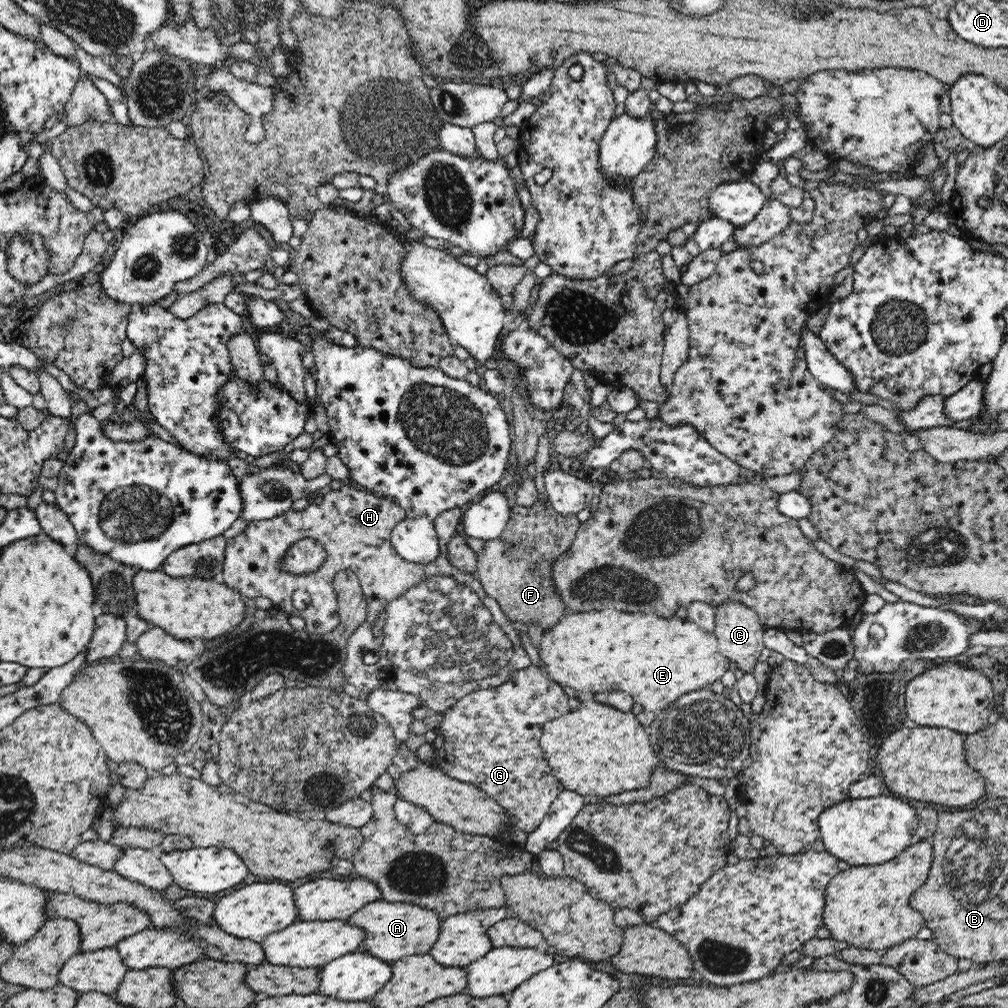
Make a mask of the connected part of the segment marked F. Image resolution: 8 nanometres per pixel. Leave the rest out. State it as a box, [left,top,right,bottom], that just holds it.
[477,502,581,631]

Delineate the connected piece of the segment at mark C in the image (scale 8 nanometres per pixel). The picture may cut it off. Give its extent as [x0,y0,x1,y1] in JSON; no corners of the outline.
[715,602,765,673]

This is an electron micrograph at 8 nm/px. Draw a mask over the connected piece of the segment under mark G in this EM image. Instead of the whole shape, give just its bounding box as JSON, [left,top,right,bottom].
[433,666,570,833]

